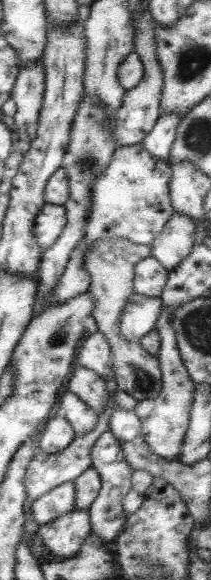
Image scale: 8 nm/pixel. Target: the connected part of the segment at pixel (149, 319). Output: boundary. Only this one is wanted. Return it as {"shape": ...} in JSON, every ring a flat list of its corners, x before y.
{"shape":[[134,293,126,303,119,326,120,334,128,342,140,342,141,338,155,329,162,312,160,297,145,297]]}

